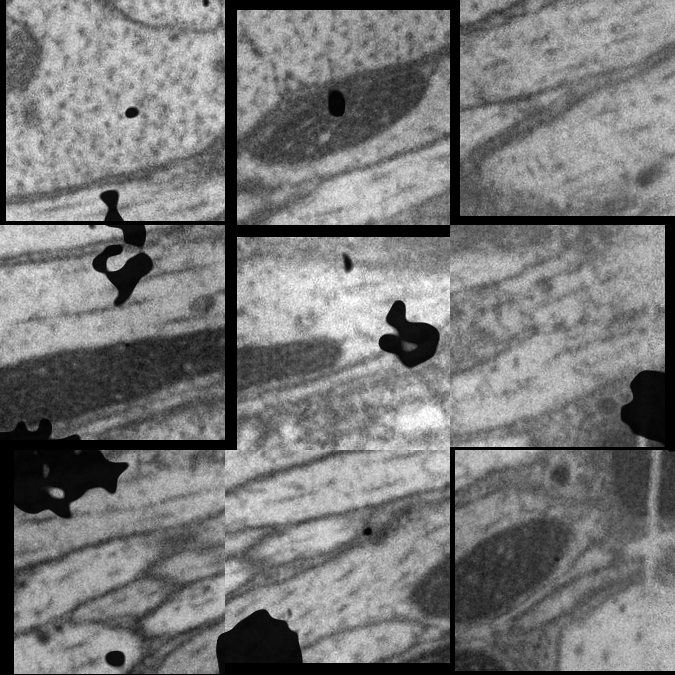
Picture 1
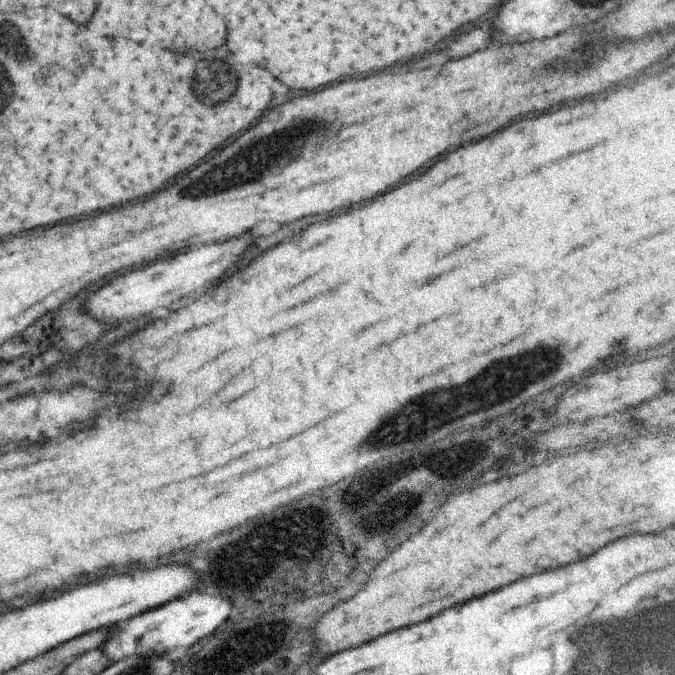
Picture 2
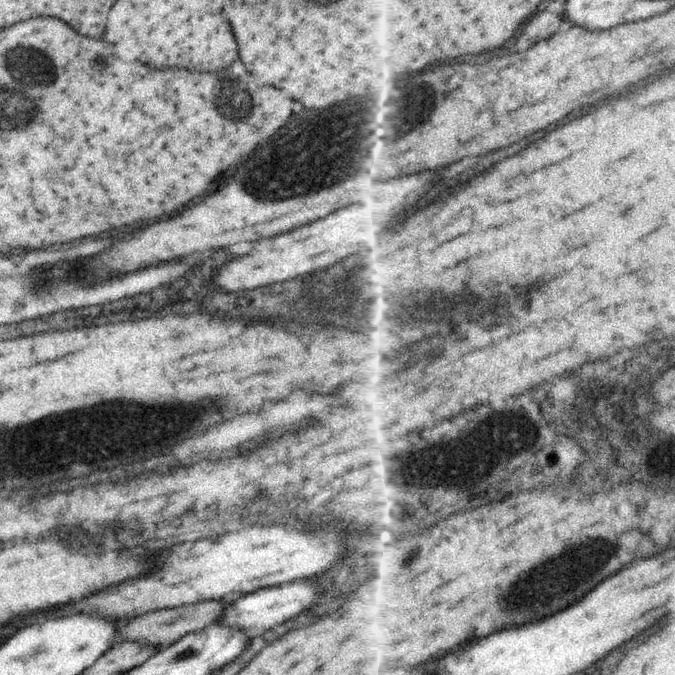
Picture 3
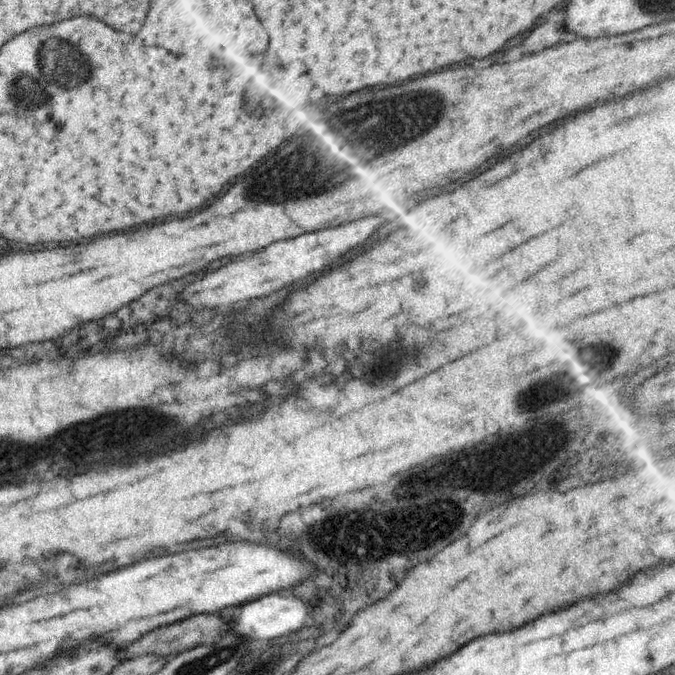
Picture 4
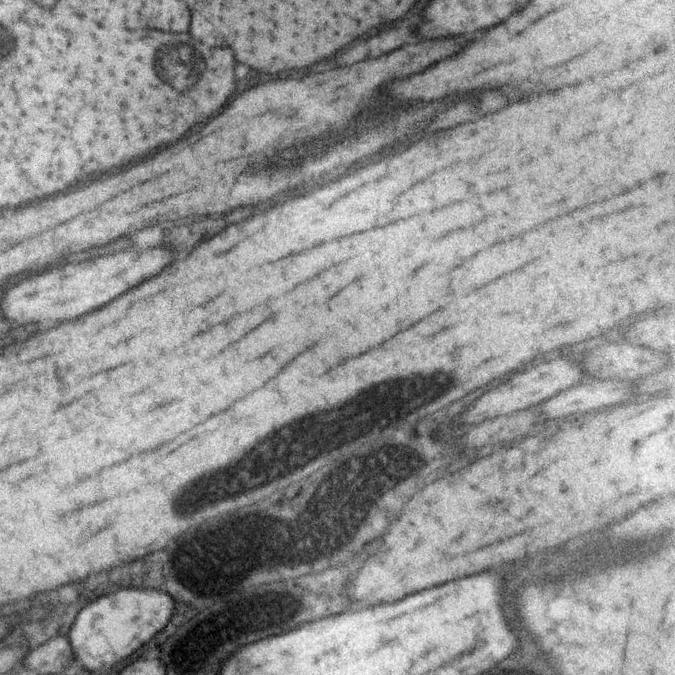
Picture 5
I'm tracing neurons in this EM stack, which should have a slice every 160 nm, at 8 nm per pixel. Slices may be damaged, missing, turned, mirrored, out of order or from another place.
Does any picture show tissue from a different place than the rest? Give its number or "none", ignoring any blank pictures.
none

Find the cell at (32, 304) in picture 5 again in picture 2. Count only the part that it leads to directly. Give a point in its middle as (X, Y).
(149, 288)

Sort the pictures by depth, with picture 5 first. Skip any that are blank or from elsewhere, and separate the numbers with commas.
5, 2, 4, 3, 1

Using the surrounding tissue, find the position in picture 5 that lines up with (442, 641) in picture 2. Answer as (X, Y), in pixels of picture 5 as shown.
(422, 622)

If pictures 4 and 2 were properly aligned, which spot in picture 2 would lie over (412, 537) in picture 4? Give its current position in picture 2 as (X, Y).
(382, 524)

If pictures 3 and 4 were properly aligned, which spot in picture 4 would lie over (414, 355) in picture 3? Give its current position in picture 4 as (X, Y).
(456, 363)

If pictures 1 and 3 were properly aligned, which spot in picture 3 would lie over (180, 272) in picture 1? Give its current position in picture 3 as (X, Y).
(211, 324)

